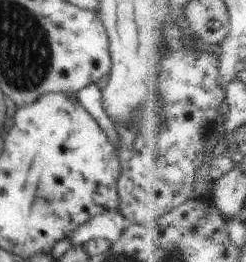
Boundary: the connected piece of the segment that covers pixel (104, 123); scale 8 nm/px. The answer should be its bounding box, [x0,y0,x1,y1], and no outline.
[76,85,120,148]

